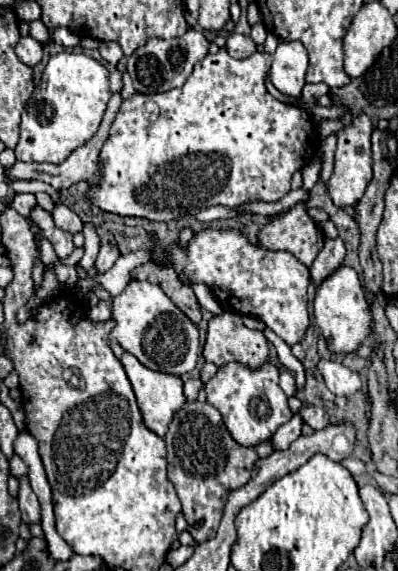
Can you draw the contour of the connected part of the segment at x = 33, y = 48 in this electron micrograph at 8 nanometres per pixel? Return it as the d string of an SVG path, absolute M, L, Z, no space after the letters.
M24 36L16 46L16 56L20 58L20 62L28 66L36 66L42 60L42 44L32 36Z

